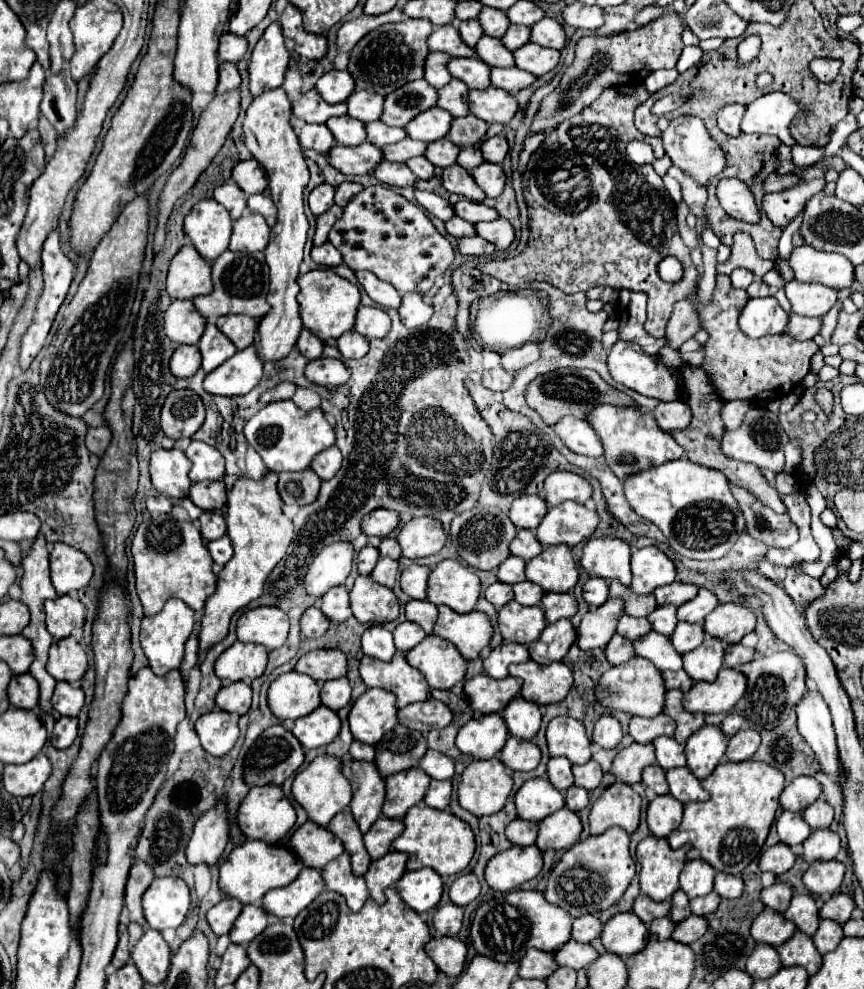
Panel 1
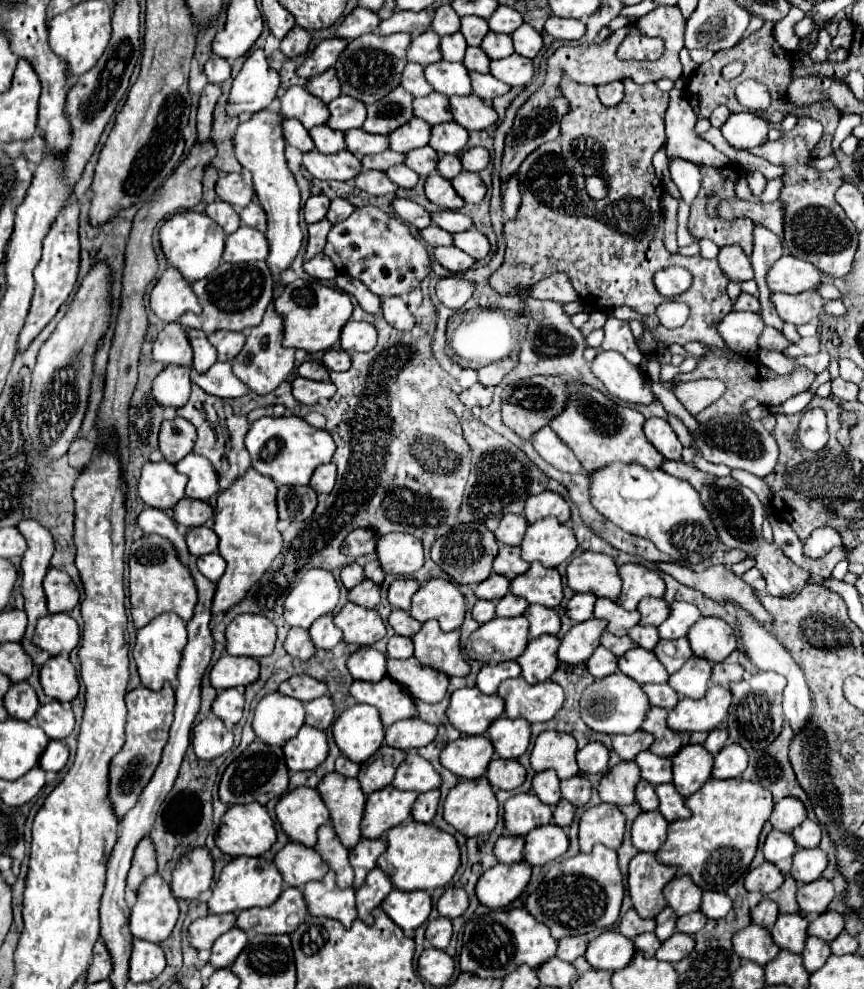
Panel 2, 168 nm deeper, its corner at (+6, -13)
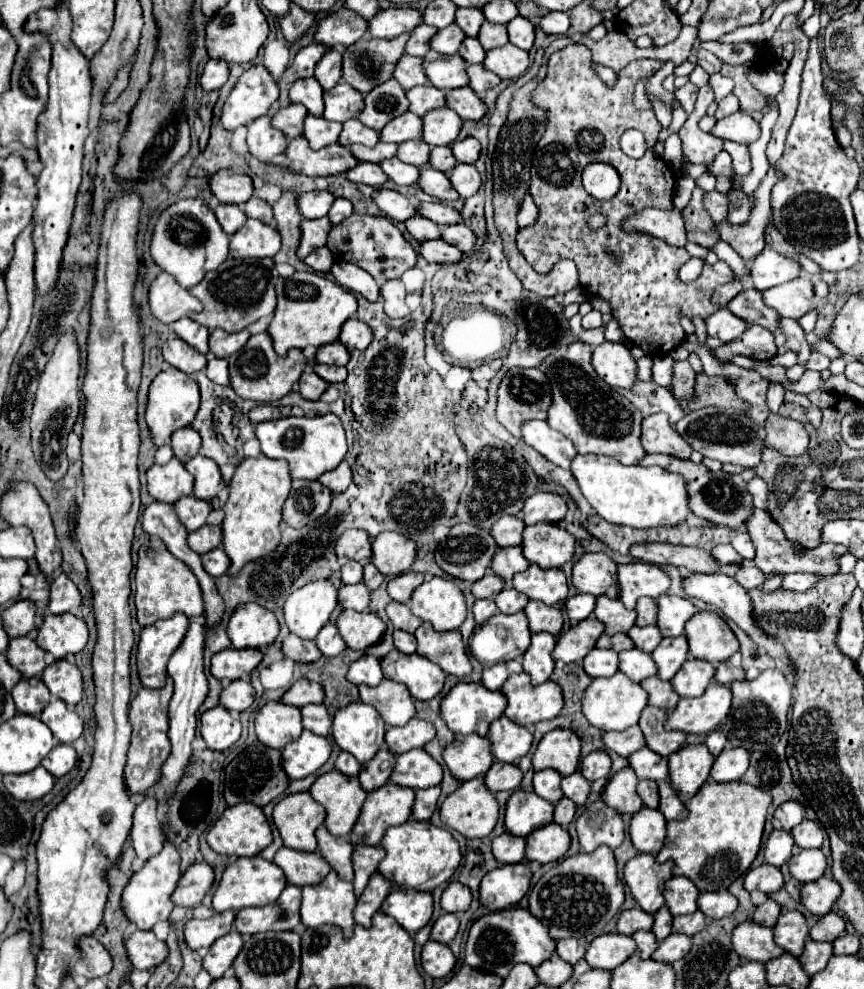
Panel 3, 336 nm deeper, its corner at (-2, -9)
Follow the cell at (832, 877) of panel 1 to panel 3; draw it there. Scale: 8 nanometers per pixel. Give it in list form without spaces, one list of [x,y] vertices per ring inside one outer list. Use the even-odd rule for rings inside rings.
[[[822,876],[816,882],[806,882],[802,886],[802,904],[806,906],[806,910],[810,910],[816,916],[824,916],[832,910],[834,902],[840,896],[840,884],[830,878],[830,876]]]

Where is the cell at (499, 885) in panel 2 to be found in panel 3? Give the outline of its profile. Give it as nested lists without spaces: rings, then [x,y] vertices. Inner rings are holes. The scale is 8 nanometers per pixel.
[[[506,864],[488,872],[480,882],[480,902],[490,910],[518,904],[530,888],[532,872],[526,864]]]

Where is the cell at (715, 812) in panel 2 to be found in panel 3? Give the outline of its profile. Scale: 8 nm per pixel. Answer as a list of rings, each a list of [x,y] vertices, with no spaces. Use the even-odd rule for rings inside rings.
[[[708,780],[688,802],[688,818],[668,822],[668,836],[656,860],[674,860],[674,876],[690,878],[700,892],[726,892],[754,862],[762,844],[770,804],[772,796],[742,780],[726,784]]]

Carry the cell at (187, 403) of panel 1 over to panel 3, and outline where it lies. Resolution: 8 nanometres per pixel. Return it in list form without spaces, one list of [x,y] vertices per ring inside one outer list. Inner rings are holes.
[[[190,426],[176,430],[176,434],[172,434],[172,450],[180,462],[188,462],[188,458],[194,458],[200,452],[200,434]]]

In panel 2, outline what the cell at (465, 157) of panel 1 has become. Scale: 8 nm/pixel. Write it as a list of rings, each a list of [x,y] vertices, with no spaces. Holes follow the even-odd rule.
[[[444,154],[438,158],[438,164],[436,164],[436,172],[448,180],[452,180],[458,172],[462,172],[462,166],[460,166],[460,158],[454,156],[454,154]]]

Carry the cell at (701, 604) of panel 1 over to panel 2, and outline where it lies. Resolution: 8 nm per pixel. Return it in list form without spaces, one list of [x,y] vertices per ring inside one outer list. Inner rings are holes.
[[[670,602],[670,616],[658,626],[660,638],[676,640],[688,634],[688,630],[698,622],[700,610],[688,602]]]

